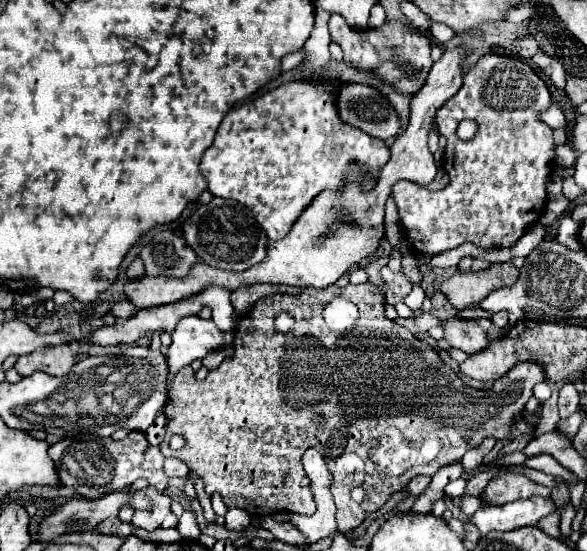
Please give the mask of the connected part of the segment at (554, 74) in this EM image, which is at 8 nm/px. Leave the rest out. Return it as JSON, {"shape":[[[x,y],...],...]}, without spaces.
{"shape":[[[553,59],[553,63],[551,63],[551,81],[553,81],[553,85],[557,87],[557,89],[565,89],[565,83],[567,83],[567,73],[565,73],[565,69],[563,69],[563,65],[557,61],[557,59]]]}

